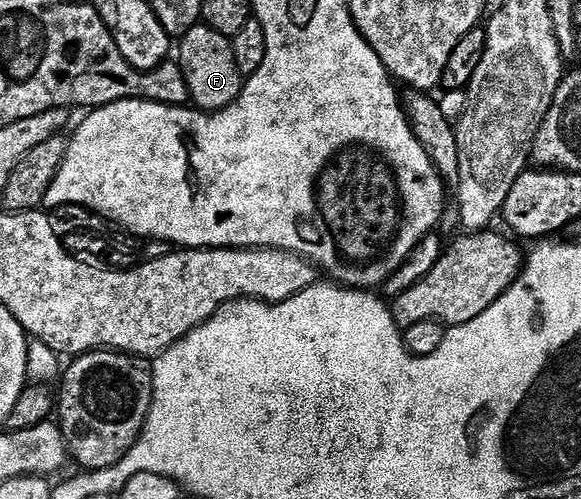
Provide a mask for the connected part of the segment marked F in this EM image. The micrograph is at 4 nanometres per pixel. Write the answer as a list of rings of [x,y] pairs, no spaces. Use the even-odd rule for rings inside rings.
[[[198,23],[184,34],[183,39],[188,44],[187,63],[184,62],[183,67],[194,106],[208,113],[230,107],[242,95],[245,86],[245,76],[237,63],[232,38],[217,33],[205,23]]]

